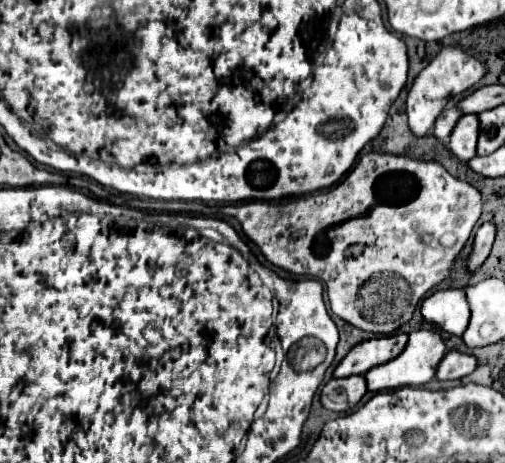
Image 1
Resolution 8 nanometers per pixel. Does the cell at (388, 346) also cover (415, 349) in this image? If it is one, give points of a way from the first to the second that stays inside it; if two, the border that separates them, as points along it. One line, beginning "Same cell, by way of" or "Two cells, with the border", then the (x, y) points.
Two cells, with the border (363, 376), (368, 374), (373, 367), (381, 366), (383, 363), (392, 362), (393, 359), (396, 359), (405, 350), (405, 345), (408, 343), (408, 331)

